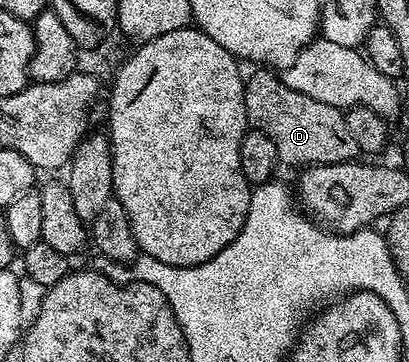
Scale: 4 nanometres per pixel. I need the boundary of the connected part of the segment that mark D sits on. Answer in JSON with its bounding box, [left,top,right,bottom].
[244,69,360,169]

